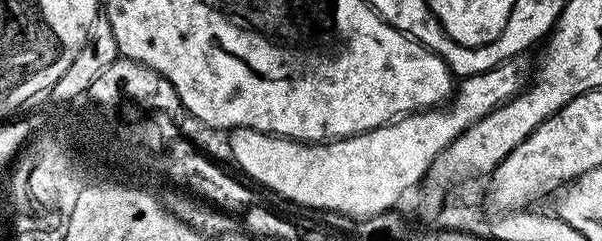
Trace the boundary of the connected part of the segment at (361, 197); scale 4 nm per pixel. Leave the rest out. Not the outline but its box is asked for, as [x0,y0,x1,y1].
[229,60,526,219]

